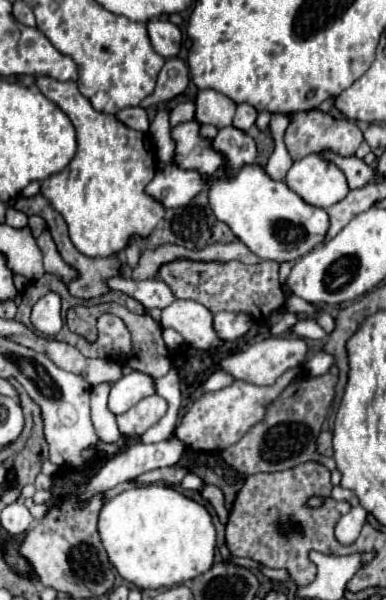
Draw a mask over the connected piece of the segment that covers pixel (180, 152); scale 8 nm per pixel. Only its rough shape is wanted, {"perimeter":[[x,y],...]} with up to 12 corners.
{"perimeter":[[188,121],[172,129],[174,163],[210,175],[224,155]]}

